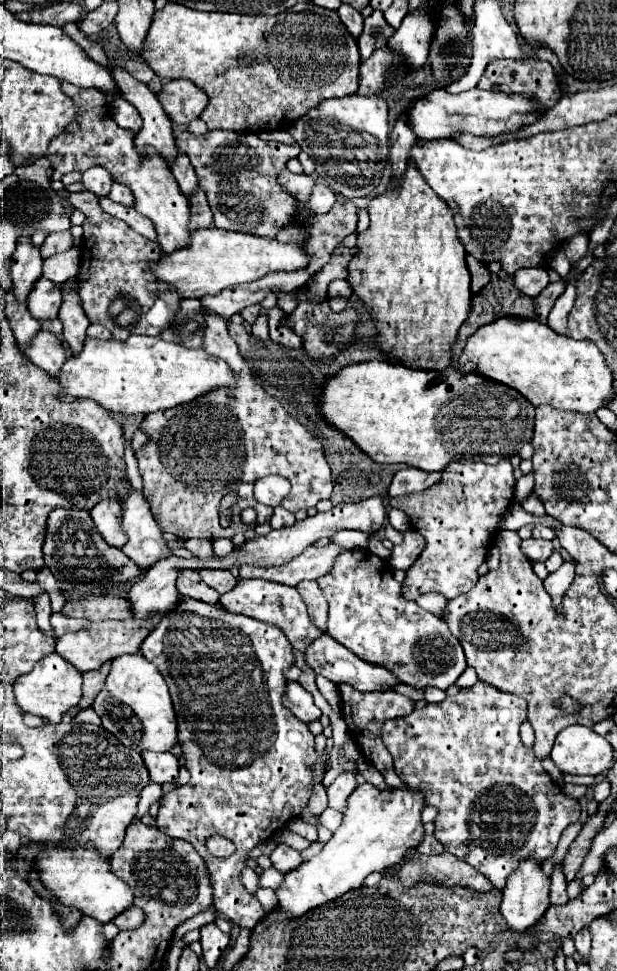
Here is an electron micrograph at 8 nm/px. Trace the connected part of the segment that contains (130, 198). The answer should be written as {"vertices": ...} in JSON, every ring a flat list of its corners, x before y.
{"vertices":[[112,183,112,191,110,191,110,199,124,205,124,207,134,207,134,195,132,191,126,187,126,185,120,185,120,183]]}

